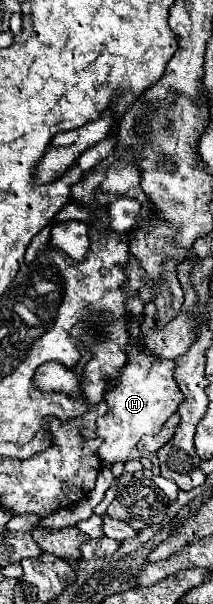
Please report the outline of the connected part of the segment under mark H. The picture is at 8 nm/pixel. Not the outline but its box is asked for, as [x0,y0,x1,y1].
[96,256,182,468]

